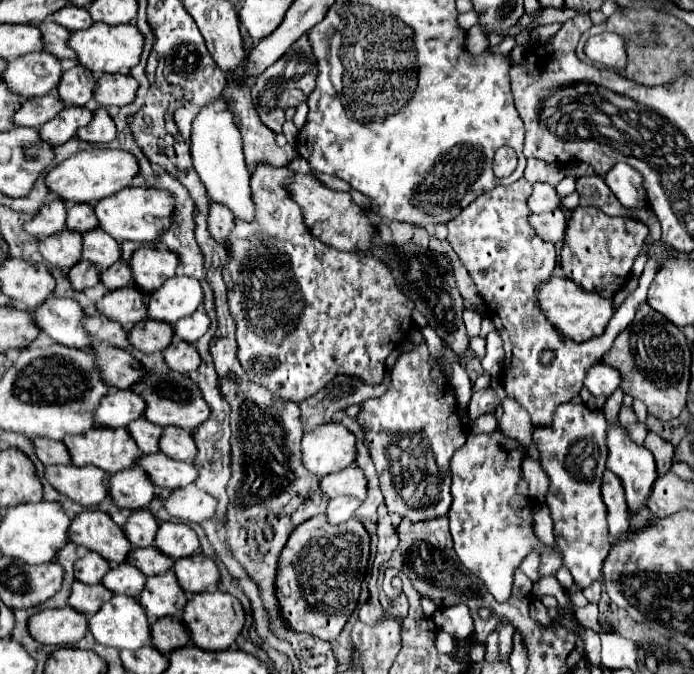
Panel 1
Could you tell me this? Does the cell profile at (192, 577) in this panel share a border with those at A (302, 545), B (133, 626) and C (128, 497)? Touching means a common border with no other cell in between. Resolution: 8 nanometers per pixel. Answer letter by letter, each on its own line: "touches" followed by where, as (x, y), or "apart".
A: apart
B: apart
C: apart

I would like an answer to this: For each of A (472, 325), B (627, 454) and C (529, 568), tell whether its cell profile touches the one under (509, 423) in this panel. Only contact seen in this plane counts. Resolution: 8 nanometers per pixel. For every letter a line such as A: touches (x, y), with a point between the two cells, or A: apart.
A: apart
B: apart
C: apart

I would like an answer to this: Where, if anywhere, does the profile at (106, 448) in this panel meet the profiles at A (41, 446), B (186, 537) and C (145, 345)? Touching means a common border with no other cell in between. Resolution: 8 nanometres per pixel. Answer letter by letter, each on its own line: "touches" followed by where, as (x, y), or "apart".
A: touches (67, 451)
B: apart
C: apart

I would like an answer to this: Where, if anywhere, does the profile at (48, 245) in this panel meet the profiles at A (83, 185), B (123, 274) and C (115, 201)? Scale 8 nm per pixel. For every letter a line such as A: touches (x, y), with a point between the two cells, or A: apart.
A: apart
B: apart
C: apart

